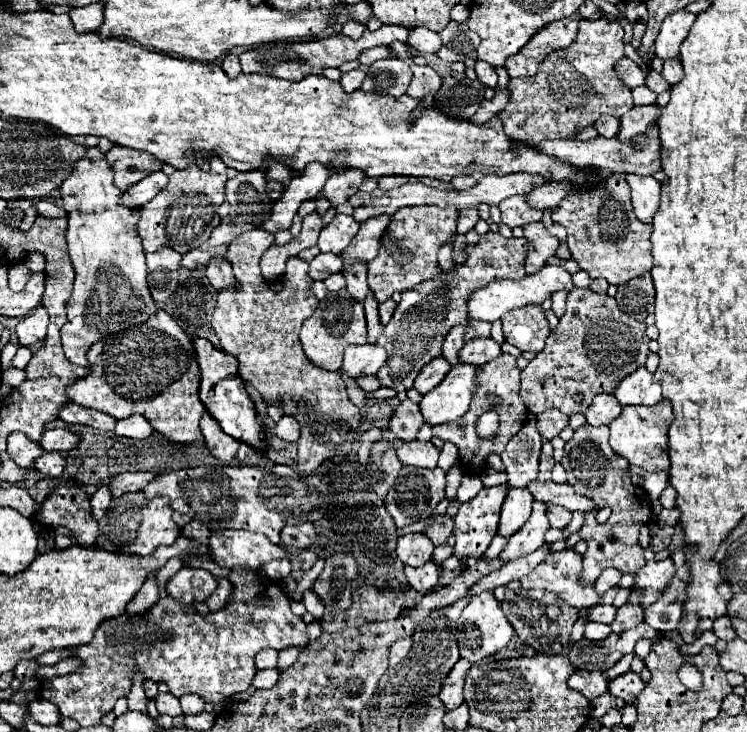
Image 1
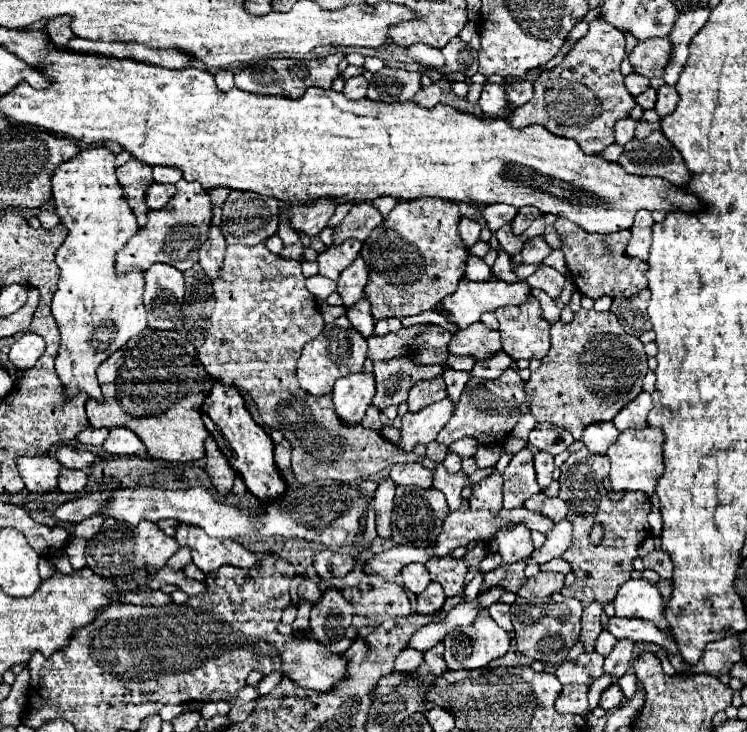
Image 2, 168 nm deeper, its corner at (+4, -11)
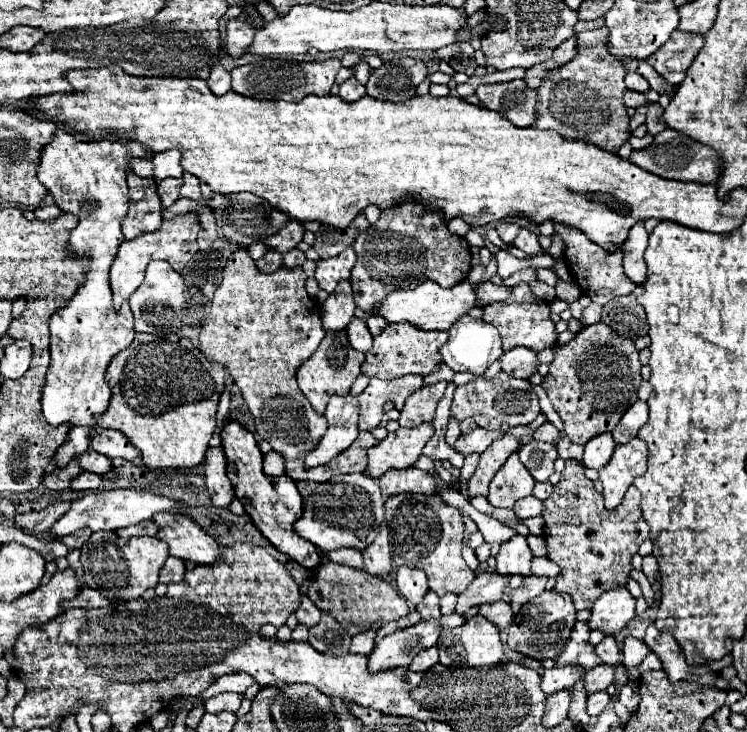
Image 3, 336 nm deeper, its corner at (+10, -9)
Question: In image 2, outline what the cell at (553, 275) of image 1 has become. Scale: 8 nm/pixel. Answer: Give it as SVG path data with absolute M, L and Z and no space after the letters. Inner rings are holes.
M463 278L463 286L459 286L455 294L445 296L435 310L449 314L457 328L467 328L477 322L483 312L495 312L507 304L523 304L523 300L529 298L529 292L531 288L525 282L471 282Z

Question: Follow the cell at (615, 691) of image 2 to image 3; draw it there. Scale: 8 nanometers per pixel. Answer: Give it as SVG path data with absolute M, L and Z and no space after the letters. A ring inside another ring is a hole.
M595 692L587 698L587 714L589 716L599 716L605 706L611 702L611 696L607 692Z

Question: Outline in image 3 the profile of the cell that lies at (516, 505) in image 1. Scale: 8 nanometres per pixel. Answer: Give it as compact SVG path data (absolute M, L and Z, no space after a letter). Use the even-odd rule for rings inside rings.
M515 534L511 540L501 544L501 550L497 554L497 568L495 572L499 574L523 574L529 576L531 568L531 548L527 544L525 536Z

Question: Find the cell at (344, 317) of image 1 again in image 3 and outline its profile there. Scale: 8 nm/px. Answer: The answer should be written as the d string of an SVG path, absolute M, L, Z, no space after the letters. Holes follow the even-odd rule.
M337 330L337 332L327 332L325 338L321 340L317 352L307 358L299 370L297 370L297 384L301 388L301 392L309 398L309 402L313 404L313 408L323 414L325 412L325 406L329 402L329 396L331 394L347 394L353 380L359 376L359 368L361 368L361 362L365 360L365 354L357 352L349 340L347 340L347 332L345 330Z

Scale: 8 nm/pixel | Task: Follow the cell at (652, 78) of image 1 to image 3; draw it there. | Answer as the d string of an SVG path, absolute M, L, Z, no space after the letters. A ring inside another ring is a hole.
M625 90L623 100L625 100L625 106L631 106L631 108L639 108L639 106L645 106L647 104L645 94L635 92L635 90Z

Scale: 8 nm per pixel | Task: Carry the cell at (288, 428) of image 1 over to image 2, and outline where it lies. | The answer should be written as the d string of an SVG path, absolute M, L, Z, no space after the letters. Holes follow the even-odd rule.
M287 440L275 446L275 464L279 470L287 470L291 466L291 444Z

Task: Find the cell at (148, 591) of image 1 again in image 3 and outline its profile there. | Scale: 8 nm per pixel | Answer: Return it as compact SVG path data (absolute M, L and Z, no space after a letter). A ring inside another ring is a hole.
M169 556L167 562L165 562L163 568L161 568L159 582L165 582L165 584L177 584L177 582L183 582L183 578L185 578L185 562L183 562L181 558Z

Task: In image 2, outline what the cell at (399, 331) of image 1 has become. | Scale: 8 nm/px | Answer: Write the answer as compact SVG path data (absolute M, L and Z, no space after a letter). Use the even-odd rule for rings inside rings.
M395 358L387 362L375 362L373 376L377 394L373 406L383 412L387 406L399 406L407 400L407 392L419 380L431 380L441 376L441 366L415 366L411 360Z

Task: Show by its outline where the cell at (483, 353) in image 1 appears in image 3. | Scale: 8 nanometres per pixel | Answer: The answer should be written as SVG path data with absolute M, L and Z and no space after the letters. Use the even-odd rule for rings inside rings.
M513 348L509 352L503 352L499 358L501 370L515 376L515 378L529 378L533 372L537 372L539 360L533 350L527 348Z

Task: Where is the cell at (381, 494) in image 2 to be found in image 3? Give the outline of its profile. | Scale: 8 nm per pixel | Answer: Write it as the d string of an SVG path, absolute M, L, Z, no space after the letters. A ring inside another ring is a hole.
M385 524L379 526L375 542L365 548L363 556L365 556L365 570L369 574L381 576L381 578L387 578L391 574L391 549L388 526L385 526Z

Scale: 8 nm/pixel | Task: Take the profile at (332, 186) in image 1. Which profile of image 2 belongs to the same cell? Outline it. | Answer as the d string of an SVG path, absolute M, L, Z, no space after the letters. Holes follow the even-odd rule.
M315 200L311 204L295 204L289 206L289 226L297 234L307 234L307 236L317 236L335 212L337 204L335 200Z

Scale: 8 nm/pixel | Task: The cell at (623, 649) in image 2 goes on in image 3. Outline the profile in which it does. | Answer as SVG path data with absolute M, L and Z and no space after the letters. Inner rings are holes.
M599 664L593 670L589 670L583 678L589 694L607 690L613 684L613 680L615 680L615 666L613 664Z

